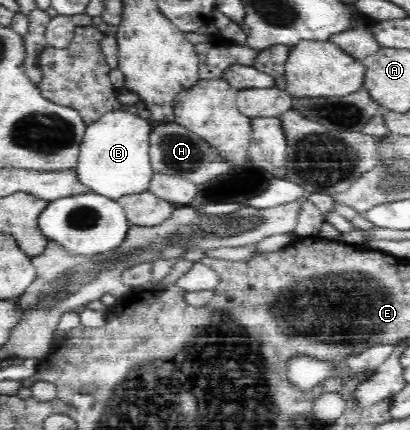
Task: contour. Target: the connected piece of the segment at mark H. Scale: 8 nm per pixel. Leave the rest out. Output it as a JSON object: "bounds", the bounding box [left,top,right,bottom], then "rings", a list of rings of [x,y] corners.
{"bounds":[149,122,232,186],"rings":[[[176,122],[162,123],[151,131],[149,160],[155,174],[178,175],[196,186],[216,182],[217,176],[228,174],[232,168],[206,140]]]}

